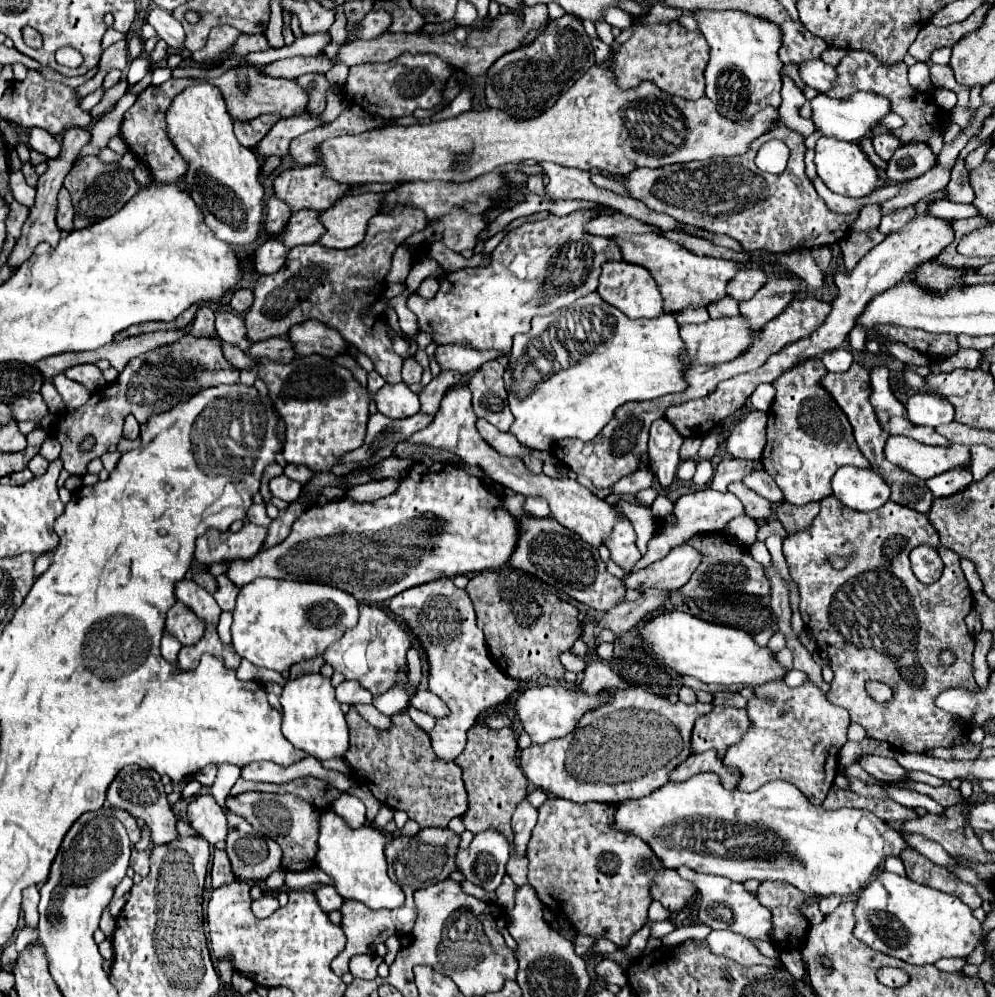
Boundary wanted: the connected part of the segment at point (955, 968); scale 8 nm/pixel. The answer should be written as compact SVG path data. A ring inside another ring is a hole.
M943 958L943 960L939 960L937 964L935 964L939 970L943 970L943 972L959 972L963 966L965 966L965 958Z

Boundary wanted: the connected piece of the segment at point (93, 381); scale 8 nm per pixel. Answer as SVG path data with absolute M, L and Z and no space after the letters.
M95 364L75 366L75 368L67 370L65 376L67 376L69 380L75 380L75 382L83 384L83 386L85 386L87 390L91 390L91 392L95 392L95 390L99 390L101 386L107 384L107 382L103 380L103 376L101 376L101 370L99 370Z

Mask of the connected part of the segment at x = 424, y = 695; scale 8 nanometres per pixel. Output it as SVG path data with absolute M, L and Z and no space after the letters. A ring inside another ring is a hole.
M419 690L419 692L411 698L411 706L417 708L417 710L421 710L421 712L425 712L425 714L435 716L435 718L447 716L447 706L445 706L445 702L443 702L437 694L433 694L433 692L429 692L429 690Z

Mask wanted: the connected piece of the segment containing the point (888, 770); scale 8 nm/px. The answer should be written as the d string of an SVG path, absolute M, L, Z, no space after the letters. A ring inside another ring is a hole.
M867 756L861 760L861 766L867 774L875 776L877 780L885 782L909 782L907 770L901 768L893 758L881 758L881 756Z

